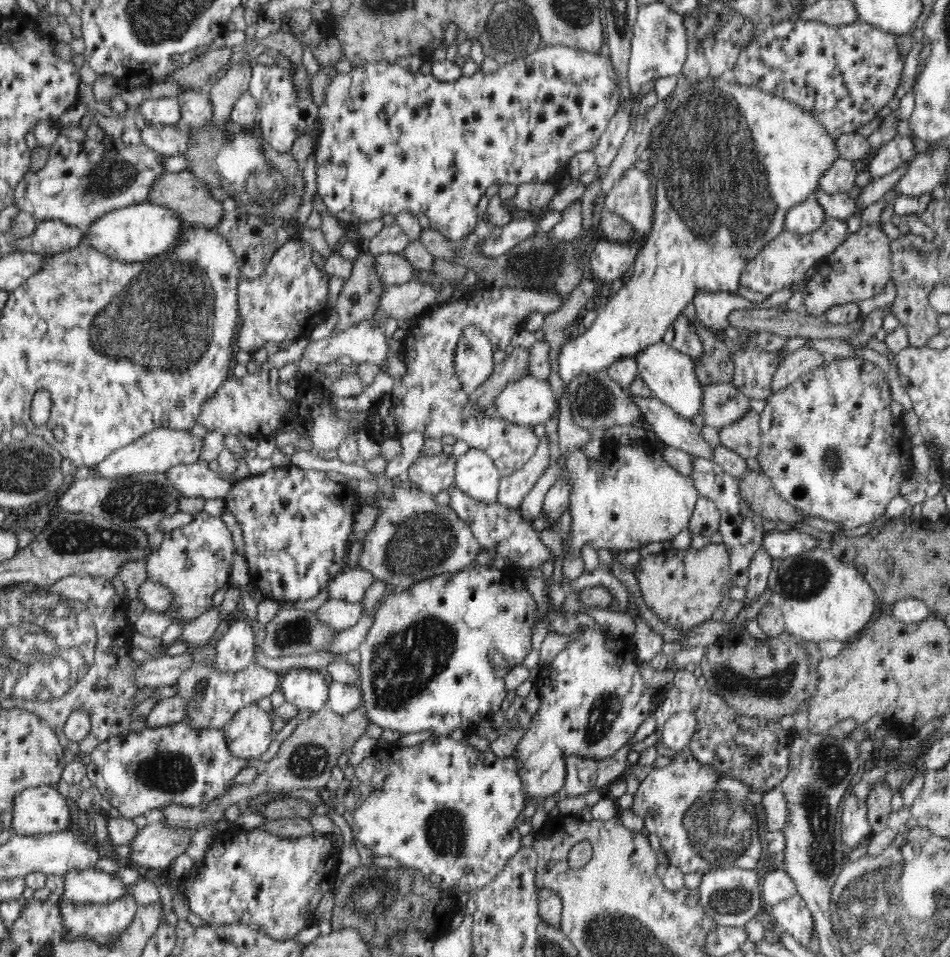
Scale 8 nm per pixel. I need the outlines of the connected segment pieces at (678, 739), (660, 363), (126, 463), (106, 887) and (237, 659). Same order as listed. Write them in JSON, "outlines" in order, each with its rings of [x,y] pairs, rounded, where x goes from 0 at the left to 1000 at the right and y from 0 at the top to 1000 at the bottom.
{"outlines":[[[[715,744],[708,746],[699,757],[699,763],[695,766],[694,774],[700,781],[716,786],[725,780],[727,771],[733,765],[733,749],[728,744]]],[[[695,356],[678,364],[676,368],[672,368],[667,375],[672,379],[672,393],[676,394],[682,402],[686,414],[692,415],[697,421],[701,421],[711,434],[724,440],[738,434],[740,404],[736,400],[736,395],[733,394],[728,373],[712,366],[707,361]]],[[[166,447],[156,454],[152,454],[149,458],[145,458],[145,461],[118,472],[108,483],[97,489],[97,496],[103,499],[122,501],[141,495],[175,494],[183,487],[212,482],[214,467],[214,460],[202,456],[200,448],[181,449],[179,447]]],[[[105,908],[76,909],[68,916],[67,934],[62,943],[113,945],[135,937],[136,928],[118,912]]],[[[258,642],[256,649],[236,654],[224,671],[227,678],[224,699],[229,702],[253,702],[267,692],[268,665]]]]}

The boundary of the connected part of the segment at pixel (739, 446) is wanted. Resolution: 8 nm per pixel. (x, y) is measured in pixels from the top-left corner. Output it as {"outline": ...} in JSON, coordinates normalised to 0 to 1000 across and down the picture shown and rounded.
{"outline":[[[792,427],[779,440],[757,450],[759,465],[781,479],[796,479],[801,468],[799,434]]]}

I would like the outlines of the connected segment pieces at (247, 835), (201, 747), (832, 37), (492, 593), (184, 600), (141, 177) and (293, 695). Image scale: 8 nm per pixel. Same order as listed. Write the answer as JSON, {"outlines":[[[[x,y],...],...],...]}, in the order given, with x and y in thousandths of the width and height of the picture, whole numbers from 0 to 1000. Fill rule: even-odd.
{"outlines":[[[[244,862],[228,870],[221,888],[212,898],[204,898],[200,916],[188,922],[188,932],[200,944],[202,959],[214,966],[266,966],[286,981],[308,980],[322,971],[326,957],[345,925],[354,918],[357,888],[347,875],[329,867],[323,875],[298,875],[288,873],[276,864],[253,867]]],[[[189,753],[186,755],[181,755],[175,759],[165,759],[165,760],[153,760],[149,764],[138,765],[136,764],[133,767],[122,768],[116,771],[113,771],[109,775],[103,776],[101,782],[93,788],[95,797],[92,798],[92,811],[96,815],[96,819],[101,821],[106,828],[109,835],[116,838],[117,842],[123,844],[128,853],[140,856],[143,853],[157,853],[160,854],[163,850],[168,847],[168,844],[173,844],[175,840],[189,840],[191,842],[208,842],[208,840],[217,840],[229,832],[238,829],[242,820],[244,819],[244,814],[259,801],[261,794],[256,792],[248,792],[241,782],[239,781],[235,762],[225,762],[223,760],[217,760],[216,762],[211,762],[206,766],[204,760],[200,760],[196,753]]],[[[836,19],[823,20],[811,27],[811,29],[805,31],[800,38],[795,38],[779,53],[778,61],[772,73],[778,88],[797,90],[802,96],[816,98],[817,100],[837,107],[844,115],[853,118],[861,127],[865,129],[865,132],[872,137],[872,140],[880,145],[886,140],[899,139],[904,132],[922,124],[922,118],[935,109],[937,103],[942,99],[943,92],[952,89],[947,88],[947,83],[951,82],[953,67],[953,62],[947,59],[945,50],[943,49],[943,37],[934,34],[916,24],[904,21],[897,23],[897,25],[880,27],[853,20]]],[[[499,589],[494,594],[488,594],[486,598],[469,598],[469,600],[461,600],[448,606],[434,610],[432,614],[425,614],[421,618],[408,620],[402,625],[398,637],[395,639],[394,650],[383,669],[378,673],[380,690],[375,697],[378,704],[377,719],[381,725],[381,739],[388,750],[388,754],[398,757],[404,761],[419,763],[423,767],[436,767],[436,765],[446,765],[446,763],[455,763],[455,769],[472,768],[480,761],[485,761],[487,764],[495,766],[500,759],[508,752],[516,752],[519,746],[526,740],[532,738],[531,728],[534,726],[532,719],[532,706],[536,702],[536,697],[547,695],[548,692],[556,685],[559,678],[560,658],[563,655],[565,643],[565,633],[557,620],[557,617],[552,612],[552,606],[547,604],[537,604],[535,600],[531,600],[528,595],[514,594],[504,589]],[[516,679],[528,683],[536,696],[522,697],[514,683]]],[[[215,533],[204,537],[200,548],[174,555],[171,569],[154,585],[154,602],[183,620],[181,635],[172,638],[179,645],[179,650],[195,648],[198,652],[223,635],[225,619],[242,608],[246,577],[244,558],[234,542]]],[[[62,140],[59,146],[53,153],[52,160],[54,163],[51,165],[51,169],[46,171],[46,176],[44,178],[40,178],[40,180],[34,180],[29,178],[27,180],[27,184],[19,190],[19,194],[15,196],[15,215],[18,215],[21,220],[32,223],[39,231],[44,230],[58,230],[65,231],[74,236],[80,236],[85,239],[92,239],[97,232],[101,232],[103,228],[107,228],[109,224],[116,223],[117,220],[132,217],[133,215],[140,215],[148,213],[149,211],[155,211],[157,207],[158,199],[160,199],[161,189],[166,186],[166,184],[171,184],[175,178],[171,175],[171,167],[173,167],[173,162],[171,160],[164,159],[151,150],[145,150],[141,154],[132,150],[128,148],[127,143],[115,143],[112,142],[107,148],[101,148],[100,146],[95,146],[91,144],[88,147],[81,148],[74,145],[69,141]]],[[[306,698],[296,704],[295,721],[300,731],[308,736],[313,742],[326,742],[332,745],[345,737],[346,716],[341,711],[341,703],[322,698]]]]}

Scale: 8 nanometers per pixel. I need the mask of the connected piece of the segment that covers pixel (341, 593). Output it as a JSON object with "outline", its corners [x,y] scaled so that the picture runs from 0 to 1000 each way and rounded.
{"outline":[[[372,590],[358,598],[344,610],[345,627],[364,626],[366,629],[381,629],[383,619],[394,608],[391,598]]]}

